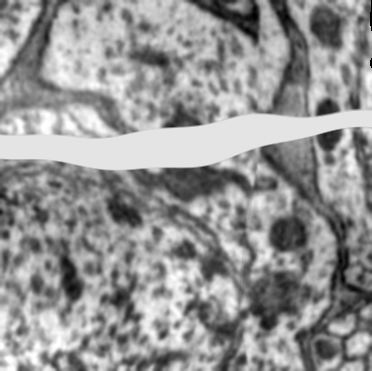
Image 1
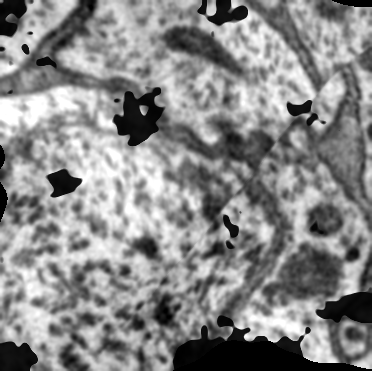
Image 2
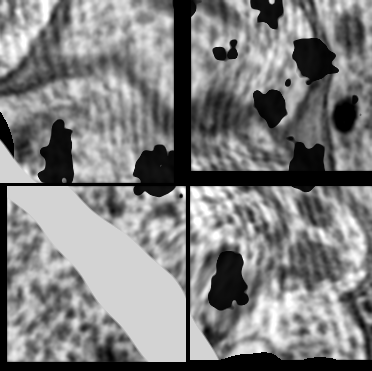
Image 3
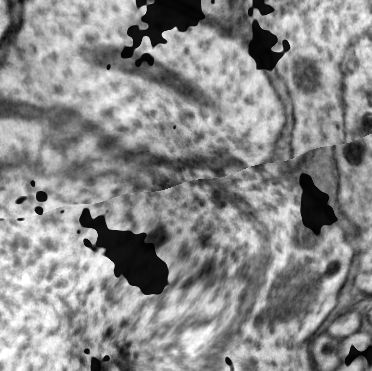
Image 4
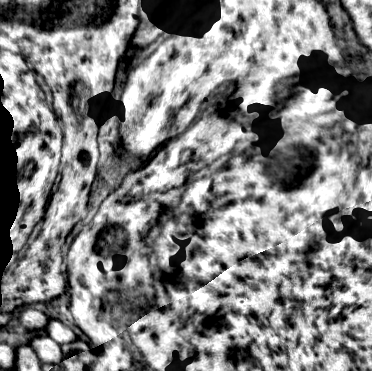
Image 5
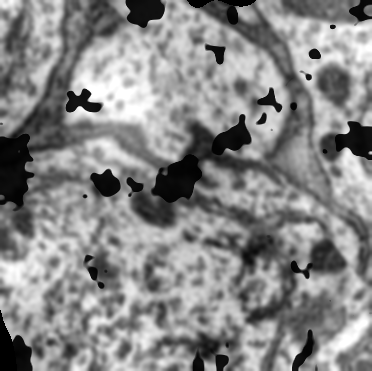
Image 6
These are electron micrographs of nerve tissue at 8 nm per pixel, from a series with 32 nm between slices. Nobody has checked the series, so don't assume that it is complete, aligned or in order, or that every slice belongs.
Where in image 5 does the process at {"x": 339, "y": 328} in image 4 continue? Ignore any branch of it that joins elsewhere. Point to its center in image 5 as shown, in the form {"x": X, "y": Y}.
{"x": 61, "y": 333}

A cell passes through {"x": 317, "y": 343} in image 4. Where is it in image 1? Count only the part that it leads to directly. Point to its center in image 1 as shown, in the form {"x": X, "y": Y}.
{"x": 326, "y": 353}

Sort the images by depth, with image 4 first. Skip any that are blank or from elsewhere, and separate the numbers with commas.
4, 2, 3, 1, 6, 5

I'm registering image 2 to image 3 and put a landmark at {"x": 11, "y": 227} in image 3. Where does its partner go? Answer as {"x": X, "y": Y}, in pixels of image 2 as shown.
{"x": 29, "y": 208}

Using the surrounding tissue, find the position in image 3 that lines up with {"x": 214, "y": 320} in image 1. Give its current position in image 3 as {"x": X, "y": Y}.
{"x": 261, "y": 224}

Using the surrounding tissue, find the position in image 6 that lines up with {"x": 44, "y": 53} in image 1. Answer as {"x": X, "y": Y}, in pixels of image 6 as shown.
{"x": 60, "y": 101}

